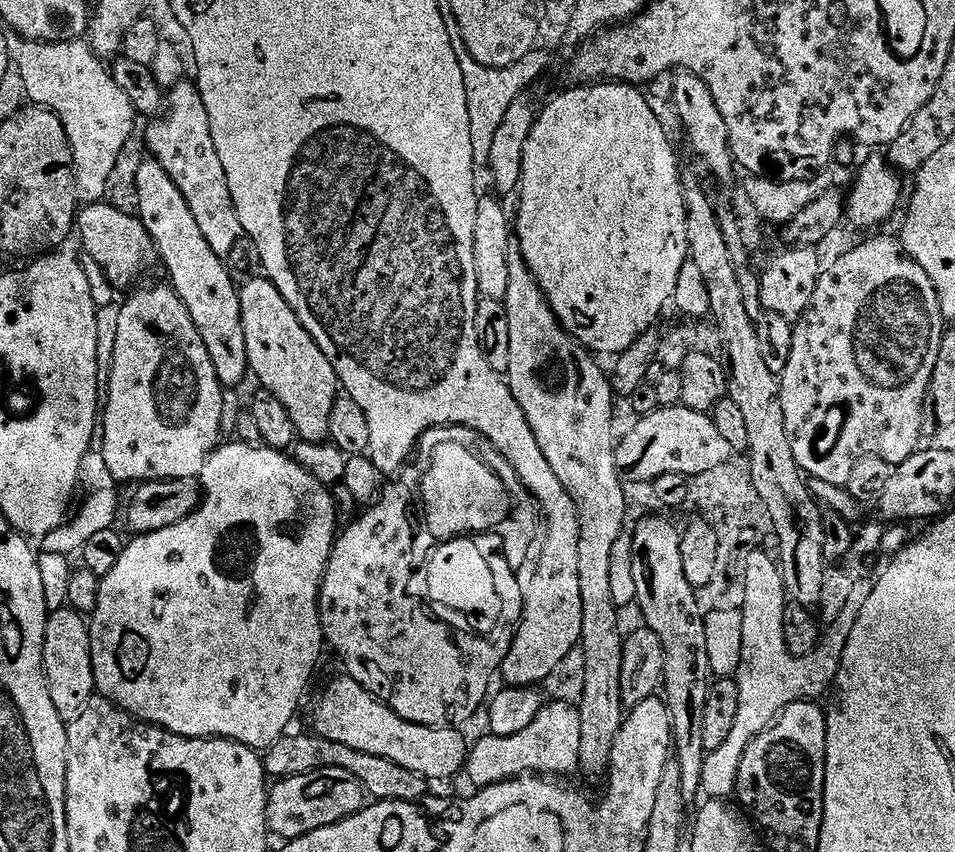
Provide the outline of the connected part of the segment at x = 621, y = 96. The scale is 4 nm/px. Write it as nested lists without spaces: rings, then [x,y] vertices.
[[[589,84],[587,86],[569,87],[569,92],[556,96],[548,105],[539,109],[536,124],[530,130],[530,138],[526,142],[526,150],[522,158],[522,174],[520,176],[520,209],[514,212],[514,236],[520,239],[518,250],[524,255],[528,269],[534,274],[538,286],[548,299],[548,305],[560,320],[560,324],[579,344],[584,345],[589,352],[612,352],[619,354],[628,349],[643,332],[653,331],[656,319],[664,312],[665,302],[671,301],[674,290],[678,286],[678,274],[682,263],[664,264],[659,268],[652,260],[660,260],[663,256],[688,256],[688,239],[686,238],[686,206],[684,191],[680,185],[682,168],[676,165],[676,152],[664,132],[656,129],[652,119],[656,112],[648,108],[648,100],[639,87],[631,84]]]

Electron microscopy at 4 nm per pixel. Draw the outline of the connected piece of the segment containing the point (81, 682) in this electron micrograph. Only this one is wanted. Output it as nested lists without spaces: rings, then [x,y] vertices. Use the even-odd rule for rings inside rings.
[[[62,607],[48,617],[44,635],[44,677],[50,690],[50,698],[54,702],[54,710],[58,710],[65,722],[78,718],[90,698],[97,695],[90,624],[72,607]]]

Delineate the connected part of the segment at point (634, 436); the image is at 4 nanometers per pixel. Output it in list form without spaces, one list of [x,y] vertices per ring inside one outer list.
[[[663,405],[657,408],[655,411],[651,412],[650,415],[646,415],[641,417],[636,426],[634,427],[631,434],[624,438],[624,440],[617,443],[616,452],[615,452],[615,462],[616,468],[619,469],[621,477],[629,484],[642,484],[644,482],[648,482],[648,484],[653,483],[659,477],[664,476],[677,476],[682,475],[686,478],[691,478],[691,476],[699,476],[696,478],[700,478],[706,475],[708,471],[713,471],[719,466],[723,466],[729,463],[733,459],[734,453],[732,447],[730,446],[730,442],[724,441],[722,436],[720,435],[717,426],[714,425],[714,422],[709,413],[704,413],[700,411],[690,410],[688,407],[684,405]]]

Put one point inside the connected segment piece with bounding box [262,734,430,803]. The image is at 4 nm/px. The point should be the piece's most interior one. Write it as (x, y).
(291, 755)

